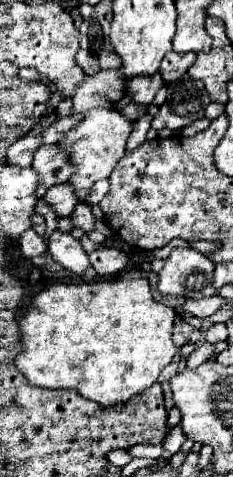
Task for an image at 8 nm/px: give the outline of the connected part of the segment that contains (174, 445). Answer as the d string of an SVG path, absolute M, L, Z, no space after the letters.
M173 426L167 430L167 442L163 442L163 448L167 454L175 454L183 442L185 442L185 434L181 426Z

